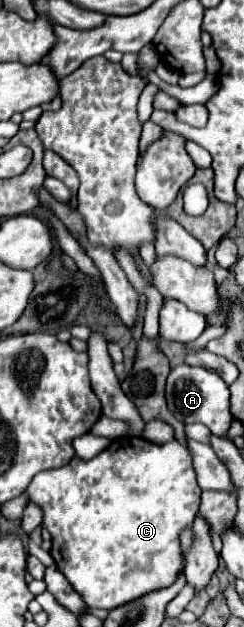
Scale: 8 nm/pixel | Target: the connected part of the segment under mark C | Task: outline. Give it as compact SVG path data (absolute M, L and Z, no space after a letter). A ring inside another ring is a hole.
M123 436L111 442L109 448L105 448L101 454L97 454L93 460L81 460L81 458L73 458L69 464L55 468L55 470L45 470L39 472L29 488L25 490L31 502L37 502L43 508L43 528L47 528L53 536L53 548L51 548L51 556L55 560L55 566L65 574L65 578L71 582L71 586L77 590L77 594L83 598L83 602L89 608L103 608L103 610L113 610L125 602L131 602L151 590L159 590L165 586L171 586L177 578L177 574L183 570L183 556L181 556L181 544L179 544L179 532L189 526L193 522L193 518L199 512L199 498L201 498L201 490L199 484L195 480L195 470L193 470L193 462L191 462L191 454L185 446L181 446L179 442L171 440L167 444L153 444L145 438L137 438L137 436Z

